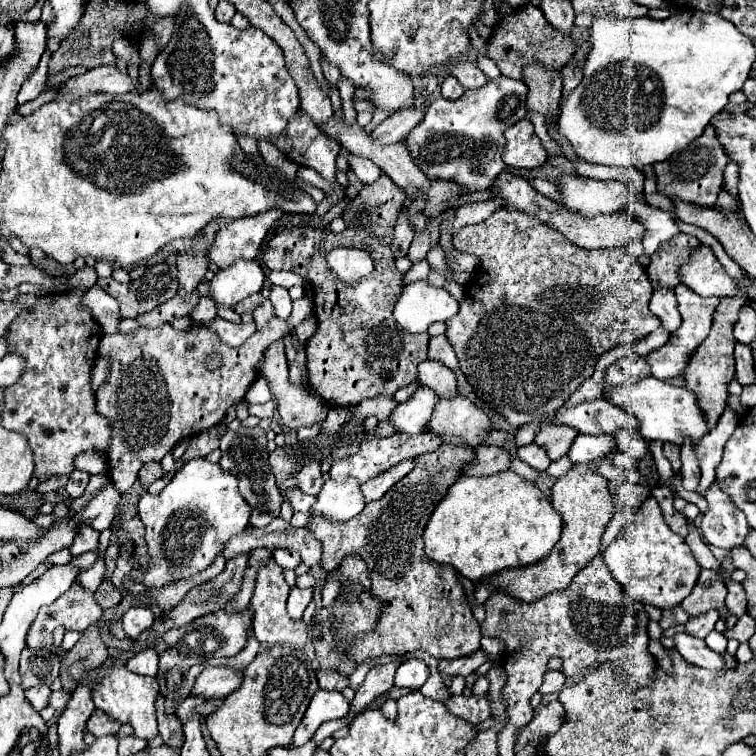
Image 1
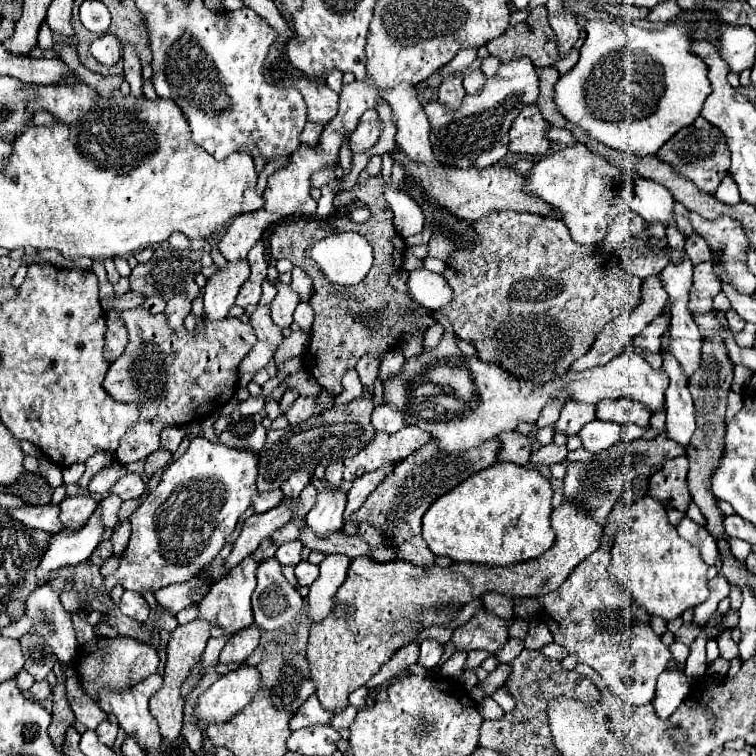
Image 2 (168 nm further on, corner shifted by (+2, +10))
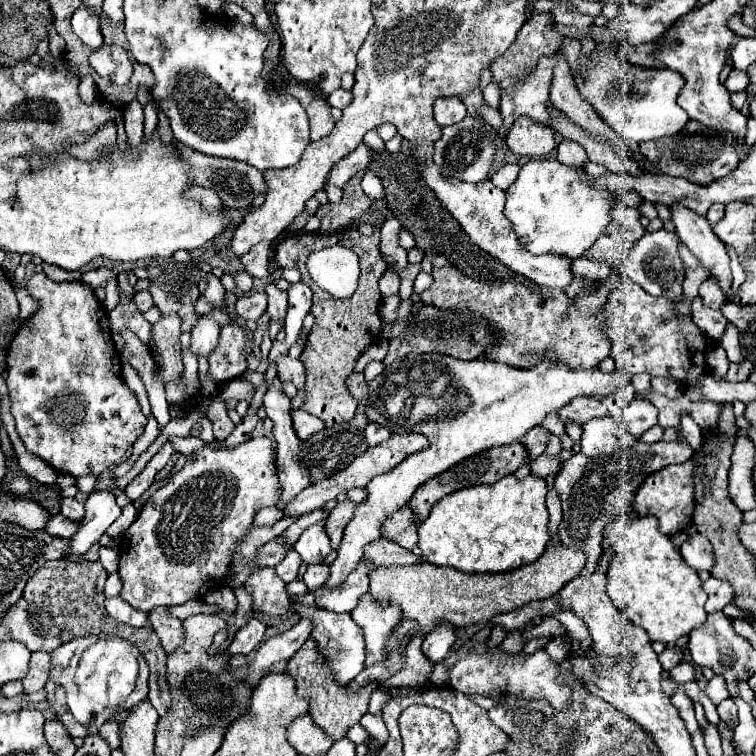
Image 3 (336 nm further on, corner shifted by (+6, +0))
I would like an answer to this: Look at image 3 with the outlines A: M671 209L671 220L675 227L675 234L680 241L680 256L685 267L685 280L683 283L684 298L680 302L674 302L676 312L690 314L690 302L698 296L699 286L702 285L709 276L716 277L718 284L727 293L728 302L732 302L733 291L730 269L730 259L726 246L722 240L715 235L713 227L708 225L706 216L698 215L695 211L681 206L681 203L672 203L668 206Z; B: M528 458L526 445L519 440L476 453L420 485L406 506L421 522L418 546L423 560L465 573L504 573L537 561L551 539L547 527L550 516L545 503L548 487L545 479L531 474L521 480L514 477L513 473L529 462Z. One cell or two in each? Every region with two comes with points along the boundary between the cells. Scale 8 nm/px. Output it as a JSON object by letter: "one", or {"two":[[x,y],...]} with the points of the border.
{"A":{"two":[[681,245],[684,245],[692,252],[710,270],[711,275]]},"B":{"two":[[512,474],[506,474],[493,483],[466,486],[449,492],[421,522]]}}

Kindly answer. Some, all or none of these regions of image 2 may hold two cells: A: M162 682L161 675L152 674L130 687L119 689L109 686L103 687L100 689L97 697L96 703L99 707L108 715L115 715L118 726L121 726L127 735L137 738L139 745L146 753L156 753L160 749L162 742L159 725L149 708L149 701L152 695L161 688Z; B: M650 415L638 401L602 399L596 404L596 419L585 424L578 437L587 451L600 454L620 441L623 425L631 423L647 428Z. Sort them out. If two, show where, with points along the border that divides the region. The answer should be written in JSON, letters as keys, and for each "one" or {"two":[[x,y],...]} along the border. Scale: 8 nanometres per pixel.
{"A":"one","B":{"two":[[596,419],[617,422],[621,426]]}}

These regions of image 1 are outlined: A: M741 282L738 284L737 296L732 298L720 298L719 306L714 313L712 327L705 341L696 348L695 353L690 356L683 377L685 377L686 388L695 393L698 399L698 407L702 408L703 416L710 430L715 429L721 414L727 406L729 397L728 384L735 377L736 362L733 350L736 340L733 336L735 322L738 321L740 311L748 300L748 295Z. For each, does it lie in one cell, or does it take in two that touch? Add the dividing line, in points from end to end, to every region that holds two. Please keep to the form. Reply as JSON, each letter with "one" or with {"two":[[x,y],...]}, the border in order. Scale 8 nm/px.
{"A":"one"}

